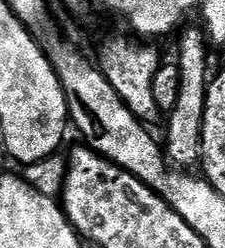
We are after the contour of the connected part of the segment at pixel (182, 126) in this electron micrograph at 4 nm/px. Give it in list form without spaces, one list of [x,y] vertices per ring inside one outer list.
[[[198,26],[191,27],[183,35],[179,43],[179,59],[177,66],[181,77],[181,94],[177,97],[177,105],[166,116],[167,143],[165,139],[165,154],[172,164],[179,169],[191,169],[200,162],[203,150],[203,118],[205,117],[205,101],[209,86],[207,75],[207,47],[209,40]]]

